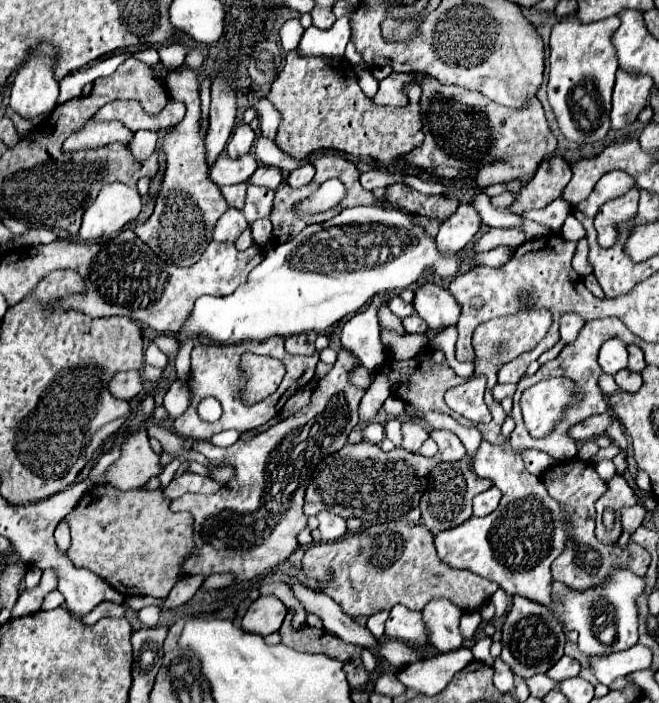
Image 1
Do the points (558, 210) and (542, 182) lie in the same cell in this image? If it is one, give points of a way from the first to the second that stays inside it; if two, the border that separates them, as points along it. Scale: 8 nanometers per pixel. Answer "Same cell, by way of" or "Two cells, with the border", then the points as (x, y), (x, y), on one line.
Two cells, with the border (521, 215), (526, 210), (547, 208), (554, 200), (563, 197)

